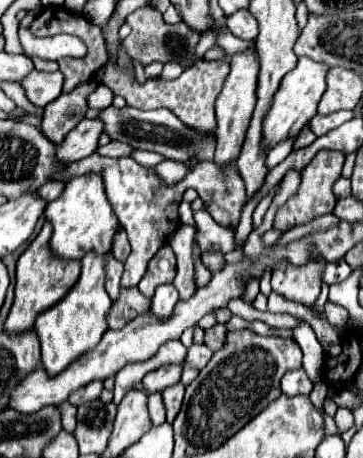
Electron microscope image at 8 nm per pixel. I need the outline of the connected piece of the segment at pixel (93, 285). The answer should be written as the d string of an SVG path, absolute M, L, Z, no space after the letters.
M87 253L81 265L83 267L81 267L79 281L69 289L69 293L57 305L43 311L35 321L35 333L39 335L41 341L41 363L45 371L51 371L51 375L61 373L83 353L93 349L97 341L103 337L103 333L107 331L105 315L111 307L111 299L105 291L103 257L95 253Z

